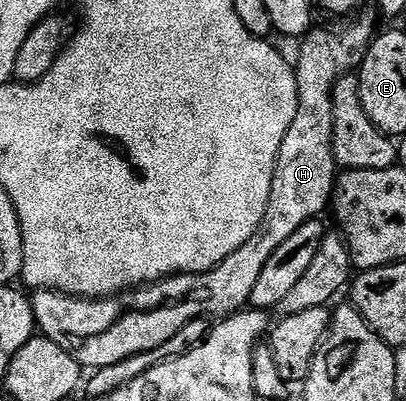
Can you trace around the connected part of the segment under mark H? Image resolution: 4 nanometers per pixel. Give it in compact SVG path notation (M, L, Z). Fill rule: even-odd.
M362 17L351 23L347 29L337 33L334 29L311 28L305 37L301 38L298 49L298 61L294 65L294 74L298 84L298 114L288 127L288 135L284 135L284 143L280 147L280 155L276 163L276 171L272 179L272 191L268 195L268 207L264 211L264 219L260 227L228 259L224 259L214 269L206 273L179 273L166 277L127 292L119 305L110 305L106 299L87 299L74 297L71 293L58 293L54 289L39 289L30 297L30 306L34 312L34 323L37 332L47 337L56 347L64 347L72 359L81 365L83 370L93 371L112 367L112 363L120 363L132 355L140 355L160 347L172 335L176 335L185 325L199 319L221 319L240 313L250 305L252 291L256 291L256 283L260 279L260 271L264 271L268 259L272 259L272 251L281 247L304 223L321 218L322 212L329 210L332 205L334 186L340 170L334 162L334 85L344 76L353 74L366 57L370 42L376 36L374 21L370 17Z

